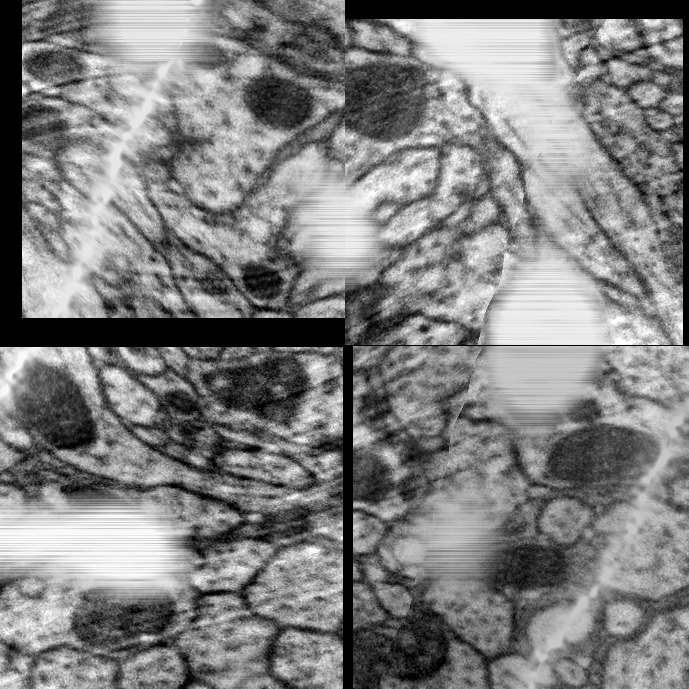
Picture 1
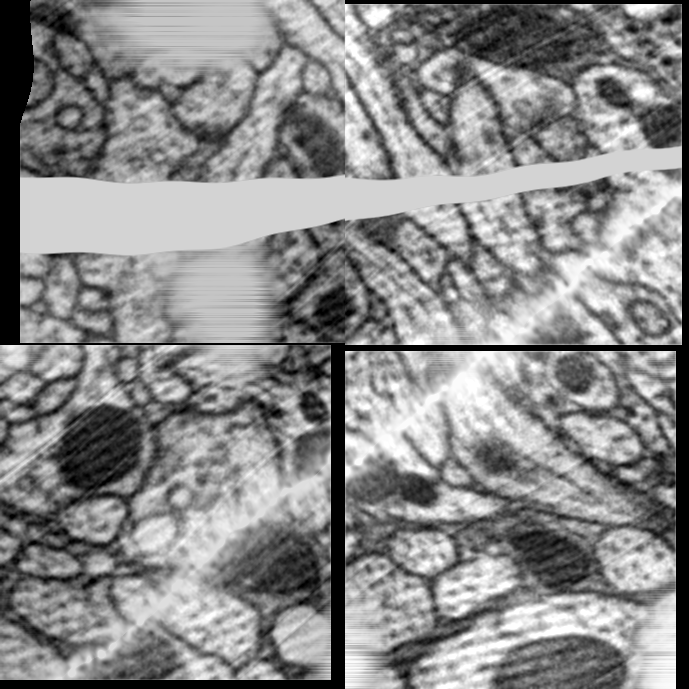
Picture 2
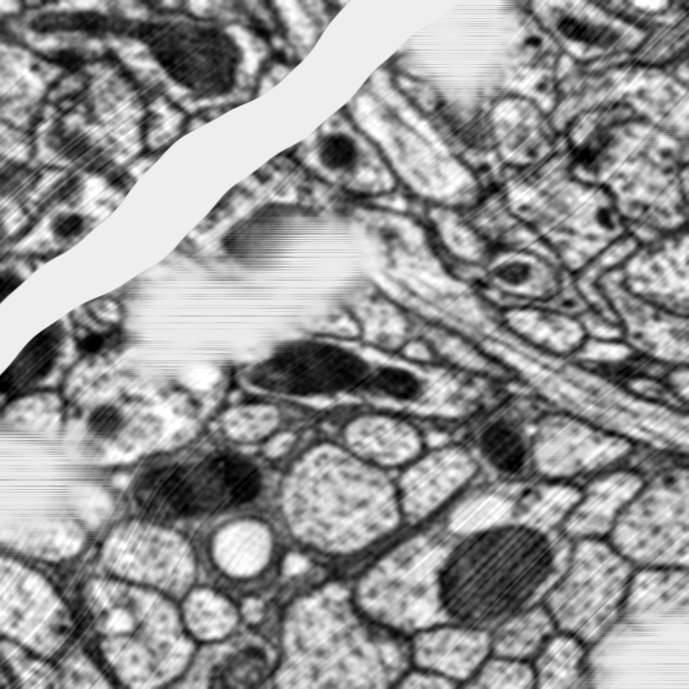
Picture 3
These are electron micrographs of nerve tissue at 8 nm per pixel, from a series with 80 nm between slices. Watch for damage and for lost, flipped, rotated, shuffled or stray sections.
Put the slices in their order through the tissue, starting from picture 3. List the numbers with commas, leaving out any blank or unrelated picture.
3, 2, 1

